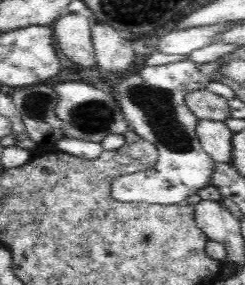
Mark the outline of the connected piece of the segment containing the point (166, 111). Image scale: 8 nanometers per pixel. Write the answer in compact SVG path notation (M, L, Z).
M189 60L165 65L139 66L133 73L121 78L123 79L117 83L112 95L117 99L126 121L131 126L130 129L158 148L158 161L151 169L117 177L111 185L111 195L122 202L173 205L187 199L189 195L199 193L202 187L211 185L215 161L202 149L195 131L200 120L186 105L185 97L193 91L206 89L212 78L202 73L199 64Z

